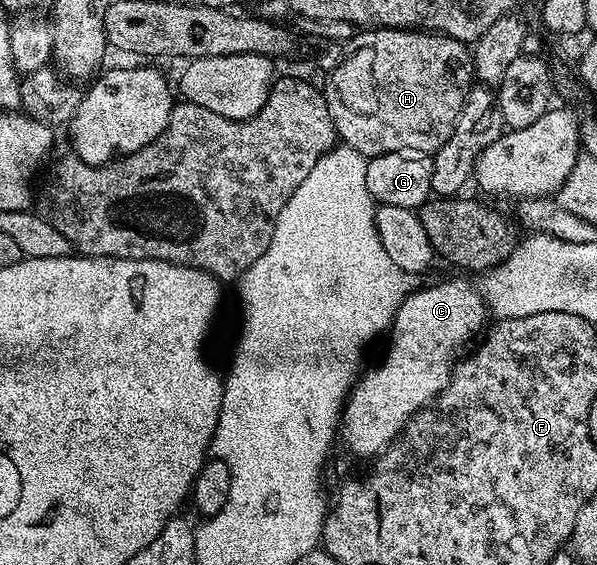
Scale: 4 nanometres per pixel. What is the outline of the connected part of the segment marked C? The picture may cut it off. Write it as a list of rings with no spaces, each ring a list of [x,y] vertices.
[[[442,280],[439,284],[420,288],[407,295],[406,301],[394,315],[394,322],[388,329],[390,345],[387,346],[378,368],[372,369],[371,372],[363,371],[346,397],[346,407],[342,409],[340,421],[340,440],[341,443],[342,440],[346,443],[347,450],[354,456],[377,458],[406,429],[406,425],[416,413],[437,400],[438,395],[448,386],[454,365],[467,351],[466,343],[478,331],[481,333],[487,327],[488,305],[475,285],[473,288],[466,280]]]

